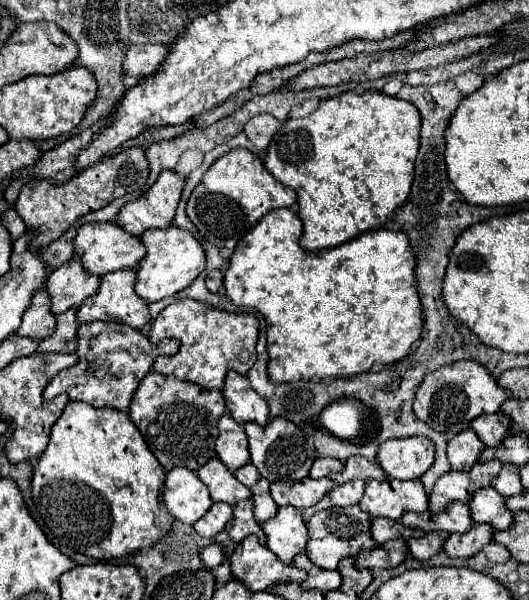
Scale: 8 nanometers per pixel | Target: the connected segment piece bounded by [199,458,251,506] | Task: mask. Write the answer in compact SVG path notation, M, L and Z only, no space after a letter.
M211 458L199 470L199 478L209 488L213 502L227 502L235 506L237 502L251 498L251 490L243 486L219 458Z

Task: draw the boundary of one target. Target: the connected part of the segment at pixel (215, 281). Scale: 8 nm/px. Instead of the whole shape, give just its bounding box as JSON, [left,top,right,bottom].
[205,270,223,294]

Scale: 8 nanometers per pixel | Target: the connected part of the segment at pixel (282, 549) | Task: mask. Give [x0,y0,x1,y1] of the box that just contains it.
[263,506,307,564]

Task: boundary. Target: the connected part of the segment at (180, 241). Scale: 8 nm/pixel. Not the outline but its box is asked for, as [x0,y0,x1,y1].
[135,226,205,304]

